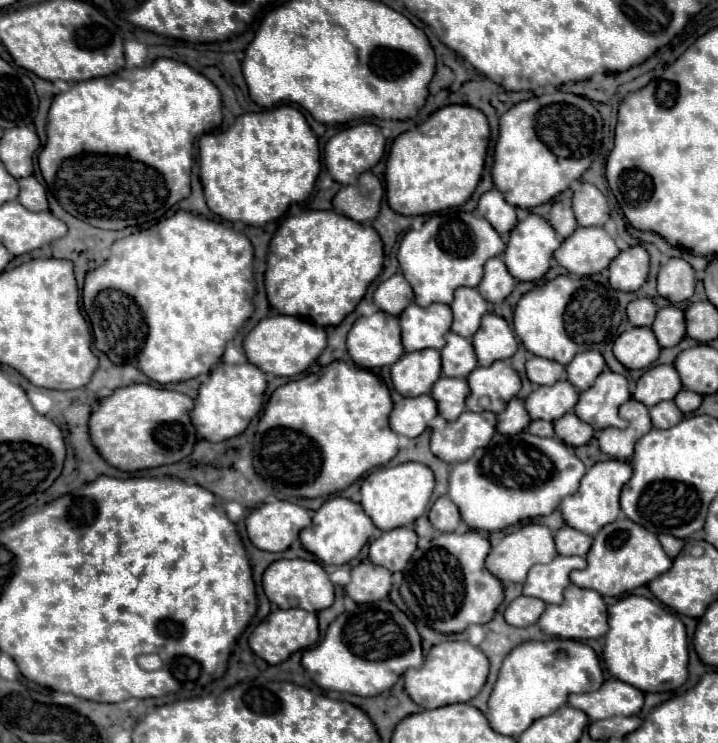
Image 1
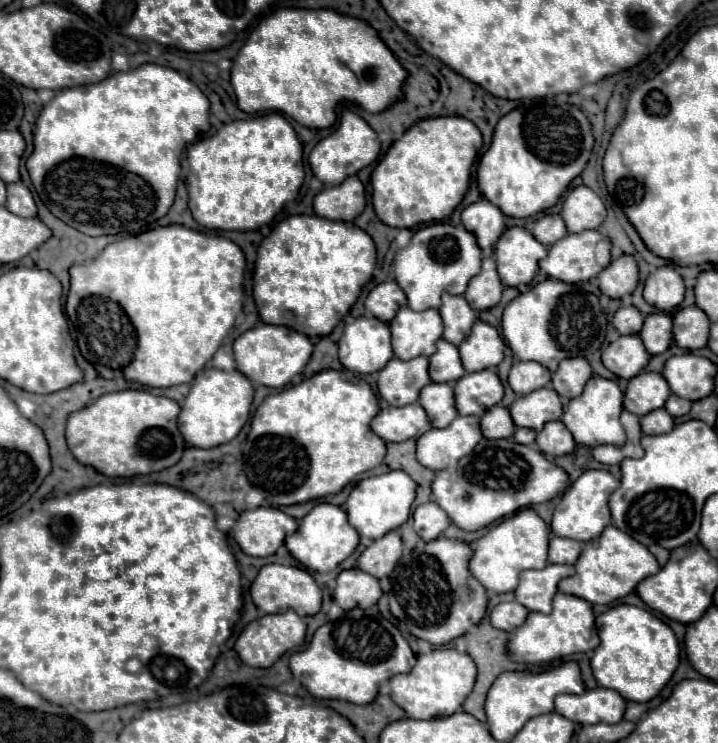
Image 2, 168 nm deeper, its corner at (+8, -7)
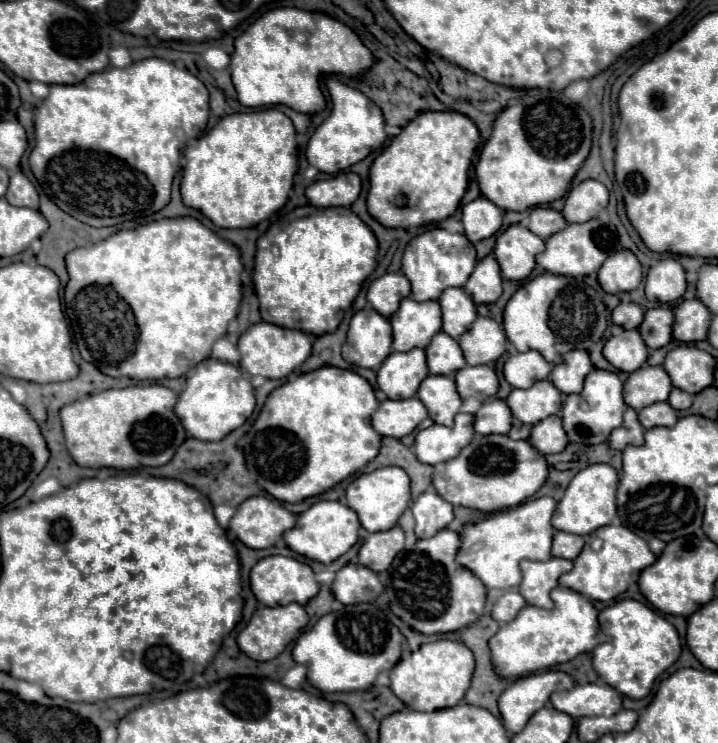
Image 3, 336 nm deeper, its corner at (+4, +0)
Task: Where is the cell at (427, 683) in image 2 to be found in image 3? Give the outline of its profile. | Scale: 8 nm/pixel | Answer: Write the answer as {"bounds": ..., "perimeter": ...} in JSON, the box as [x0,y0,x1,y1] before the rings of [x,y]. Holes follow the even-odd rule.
{"bounds":[390,640,474,712],"perimeter":[[[436,640],[422,644],[416,652],[400,660],[400,664],[390,670],[390,688],[410,710],[434,712],[440,708],[456,706],[464,700],[472,672],[474,656],[468,646],[454,640]]]}

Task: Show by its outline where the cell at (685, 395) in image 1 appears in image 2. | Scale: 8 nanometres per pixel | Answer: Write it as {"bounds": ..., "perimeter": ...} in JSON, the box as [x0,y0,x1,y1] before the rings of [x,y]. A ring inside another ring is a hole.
{"bounds":[664,395,692,417],"perimeter":[[[670,395],[670,397],[668,397],[668,403],[664,405],[664,409],[666,409],[672,417],[682,417],[682,415],[686,415],[686,413],[690,411],[690,405],[692,405],[692,401],[680,399],[678,395]]]}

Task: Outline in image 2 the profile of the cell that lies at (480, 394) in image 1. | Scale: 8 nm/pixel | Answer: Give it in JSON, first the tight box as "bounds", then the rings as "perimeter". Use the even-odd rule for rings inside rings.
{"bounds":[454,369,504,415],"perimeter":[[[490,369],[466,373],[454,383],[454,399],[460,415],[484,415],[486,409],[500,403],[504,397],[504,387],[498,375]]]}

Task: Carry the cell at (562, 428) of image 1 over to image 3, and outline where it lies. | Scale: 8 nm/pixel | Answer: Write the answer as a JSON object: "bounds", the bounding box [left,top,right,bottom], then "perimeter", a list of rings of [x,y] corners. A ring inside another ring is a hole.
{"bounds":[530,416,568,454],"perimeter":[[[548,416],[540,424],[532,428],[530,434],[530,444],[540,452],[540,454],[556,454],[562,452],[568,444],[568,436],[564,432],[560,416]]]}

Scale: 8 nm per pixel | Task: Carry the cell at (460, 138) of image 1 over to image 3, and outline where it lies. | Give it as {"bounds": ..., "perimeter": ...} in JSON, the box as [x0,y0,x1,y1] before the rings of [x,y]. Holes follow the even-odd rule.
{"bounds":[368,112,480,228],"perimeter":[[[420,112],[370,166],[368,212],[386,228],[416,228],[440,222],[456,212],[468,186],[468,168],[480,144],[478,126],[460,112]]]}

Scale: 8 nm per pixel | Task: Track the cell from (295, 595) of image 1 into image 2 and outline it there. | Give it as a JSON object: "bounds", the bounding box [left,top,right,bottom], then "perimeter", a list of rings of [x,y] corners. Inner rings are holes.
{"bounds":[250,565,322,617],"perimeter":[[[264,565],[252,587],[250,587],[250,595],[254,605],[262,611],[262,613],[284,613],[288,609],[294,609],[300,617],[306,615],[316,615],[320,611],[322,605],[322,593],[320,587],[316,585],[316,581],[312,579],[312,575],[300,567],[288,567],[288,565]]]}

